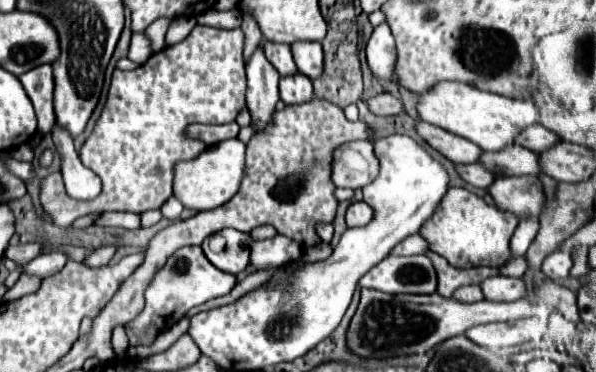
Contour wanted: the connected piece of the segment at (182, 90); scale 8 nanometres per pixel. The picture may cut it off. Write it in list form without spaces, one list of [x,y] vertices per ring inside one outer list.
[[[195,26],[191,34],[173,46],[155,52],[145,64],[137,70],[125,72],[115,70],[113,82],[109,88],[107,104],[101,112],[101,118],[95,124],[93,134],[85,140],[81,148],[81,162],[91,168],[103,180],[103,192],[91,200],[73,204],[63,190],[61,174],[51,174],[41,180],[41,204],[51,214],[53,222],[59,226],[69,226],[77,218],[91,212],[109,212],[109,210],[125,210],[125,212],[145,212],[153,208],[161,208],[167,198],[173,194],[173,168],[177,162],[197,158],[207,146],[197,140],[189,140],[185,136],[185,126],[193,122],[201,124],[227,124],[233,122],[239,110],[246,104],[245,93],[247,79],[245,60],[243,60],[243,30],[219,30],[209,26]]]

